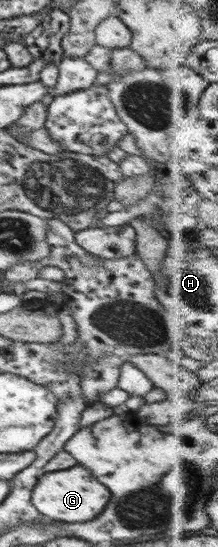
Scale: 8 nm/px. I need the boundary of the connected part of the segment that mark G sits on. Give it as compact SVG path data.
M71 467L71 469L63 469L63 471L53 471L53 473L45 473L35 489L33 489L33 505L37 507L40 515L47 515L53 521L67 521L67 523L85 523L95 519L105 505L109 503L109 489L105 485L101 485L89 469L81 467Z

